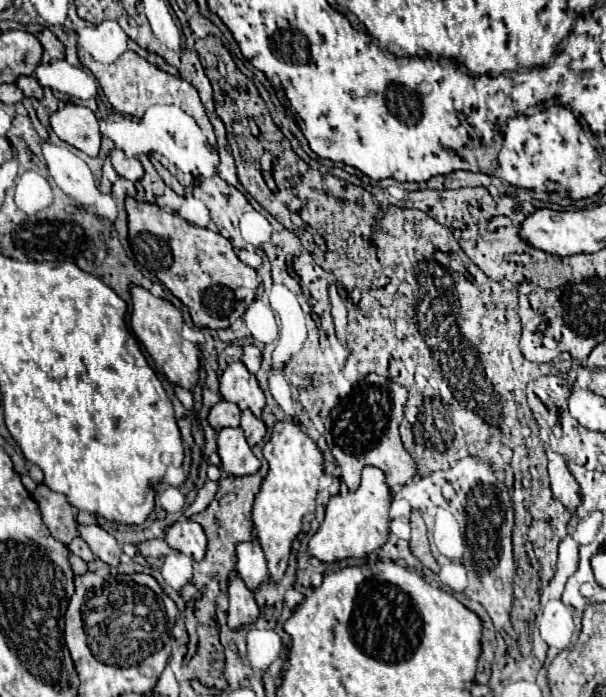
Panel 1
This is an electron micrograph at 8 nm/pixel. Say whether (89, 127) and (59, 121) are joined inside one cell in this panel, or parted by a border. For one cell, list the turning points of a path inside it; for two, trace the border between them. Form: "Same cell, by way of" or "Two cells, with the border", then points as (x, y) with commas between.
Same cell, by way of (74, 129)

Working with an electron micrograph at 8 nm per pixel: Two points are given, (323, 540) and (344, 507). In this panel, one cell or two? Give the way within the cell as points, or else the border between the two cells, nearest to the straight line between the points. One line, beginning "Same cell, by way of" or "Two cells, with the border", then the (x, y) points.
Same cell, by way of (330, 522)

